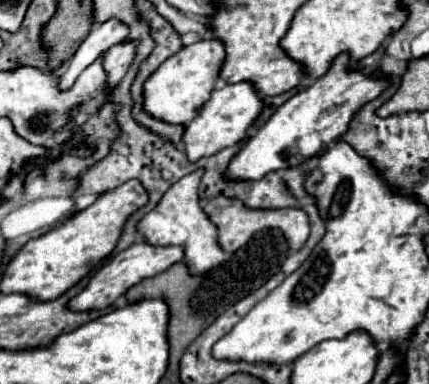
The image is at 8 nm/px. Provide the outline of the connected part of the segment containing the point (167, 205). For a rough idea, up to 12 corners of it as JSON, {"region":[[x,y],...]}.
{"region":[[204,170],[174,182],[138,224],[152,246],[182,246],[190,274],[224,262],[198,204]]}

